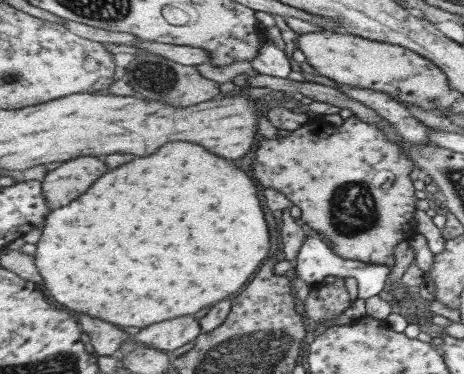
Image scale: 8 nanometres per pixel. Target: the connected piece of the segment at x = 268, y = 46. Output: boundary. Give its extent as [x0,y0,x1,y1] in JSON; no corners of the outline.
[252,41,292,79]

